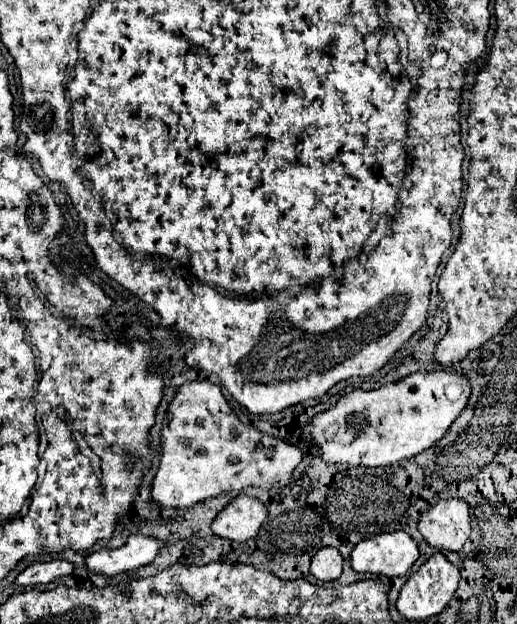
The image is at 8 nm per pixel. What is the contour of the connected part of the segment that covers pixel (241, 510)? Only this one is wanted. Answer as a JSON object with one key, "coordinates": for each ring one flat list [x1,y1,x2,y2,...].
{"coordinates":[[238,495,230,501,228,509,216,517,212,523,212,531,218,537,226,537,230,541,244,543,254,539,268,517,268,509,262,501,246,495]]}

